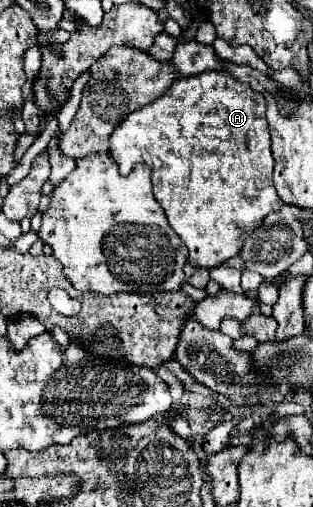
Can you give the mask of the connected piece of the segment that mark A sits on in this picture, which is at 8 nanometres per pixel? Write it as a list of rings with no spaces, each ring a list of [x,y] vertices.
[[[207,71],[201,75],[193,75],[193,77],[179,77],[173,81],[173,85],[163,93],[163,97],[157,97],[155,101],[151,101],[149,105],[133,111],[121,125],[117,125],[117,129],[111,133],[109,137],[109,153],[111,157],[117,161],[119,165],[119,173],[125,175],[129,173],[137,163],[147,163],[151,167],[151,175],[153,175],[153,191],[155,191],[155,199],[159,201],[159,205],[165,209],[165,215],[169,219],[169,225],[175,229],[175,233],[183,239],[183,243],[189,249],[189,263],[195,267],[203,267],[203,269],[211,269],[217,267],[219,263],[239,255],[245,239],[253,233],[255,227],[259,227],[265,219],[267,213],[278,211],[281,207],[281,200],[273,185],[273,157],[271,157],[271,135],[267,129],[267,121],[265,121],[265,111],[267,111],[267,103],[265,97],[257,91],[253,91],[247,83],[239,83],[237,79],[229,77],[223,71]]]

